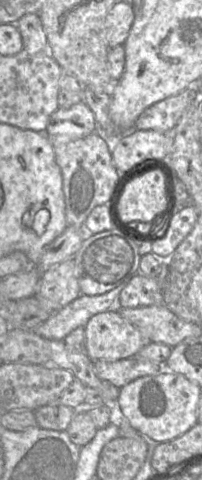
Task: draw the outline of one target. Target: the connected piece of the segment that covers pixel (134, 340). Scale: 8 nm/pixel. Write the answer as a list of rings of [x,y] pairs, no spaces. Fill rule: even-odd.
[[[110,309],[93,316],[85,328],[86,353],[93,361],[115,361],[136,356],[147,344],[142,332],[126,320],[118,309]]]

